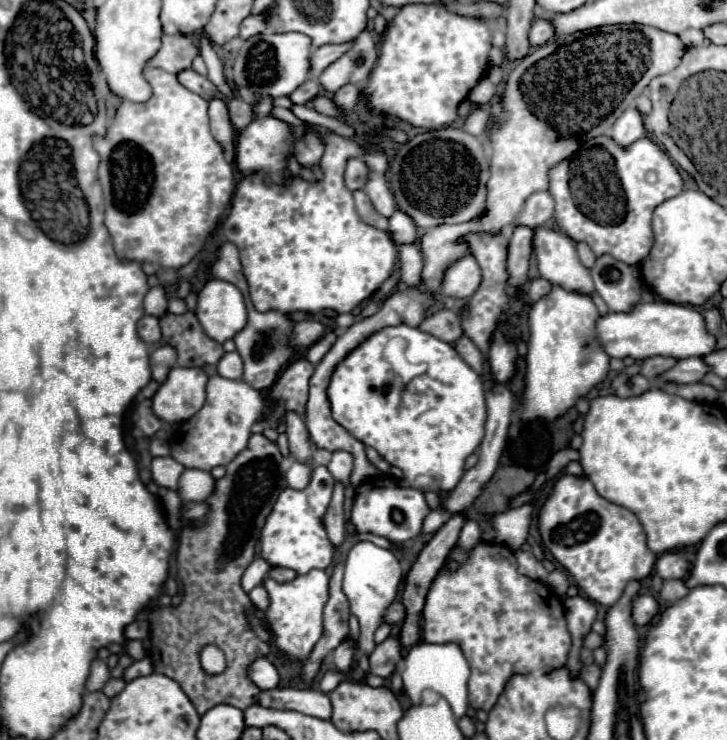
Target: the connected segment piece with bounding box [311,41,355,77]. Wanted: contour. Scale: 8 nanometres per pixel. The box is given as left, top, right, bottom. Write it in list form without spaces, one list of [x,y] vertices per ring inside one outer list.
[[[347,41],[343,45],[323,45],[313,51],[311,55],[311,75],[317,77],[327,65],[331,65],[335,59],[339,59],[347,49],[351,49],[355,41]]]

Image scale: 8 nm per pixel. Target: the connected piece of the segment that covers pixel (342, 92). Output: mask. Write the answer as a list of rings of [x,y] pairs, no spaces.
[[[345,85],[335,93],[335,103],[339,105],[341,111],[351,111],[351,107],[355,105],[359,95],[361,95],[359,85]]]

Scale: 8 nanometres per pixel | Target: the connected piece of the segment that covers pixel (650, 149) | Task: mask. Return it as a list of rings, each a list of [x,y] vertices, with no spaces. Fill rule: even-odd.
[[[609,137],[589,139],[577,153],[549,171],[549,181],[559,229],[573,241],[585,241],[597,257],[611,253],[629,265],[639,265],[651,251],[651,215],[655,207],[683,191],[679,171],[647,137],[629,147],[619,147]],[[615,173],[619,181],[615,181]],[[597,225],[605,229],[597,229]]]

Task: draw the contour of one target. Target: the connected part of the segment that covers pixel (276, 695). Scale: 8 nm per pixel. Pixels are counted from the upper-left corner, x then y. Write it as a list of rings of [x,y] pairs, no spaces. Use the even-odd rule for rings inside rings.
[[[297,687],[269,689],[261,691],[259,703],[263,707],[273,709],[293,709],[317,719],[329,719],[333,711],[329,697],[317,689],[297,689]]]

